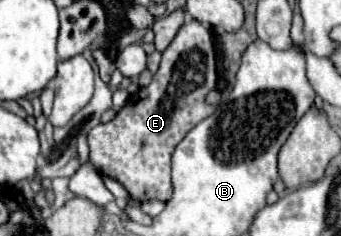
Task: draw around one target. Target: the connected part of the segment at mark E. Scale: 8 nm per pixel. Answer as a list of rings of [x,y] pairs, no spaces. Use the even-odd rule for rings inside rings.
[[[189,19],[163,51],[163,59],[153,81],[133,93],[115,119],[101,123],[87,133],[91,149],[89,163],[101,175],[117,179],[137,201],[169,201],[173,195],[171,155],[197,123],[213,115],[215,107],[205,105],[205,95],[215,89],[215,83],[213,35],[203,23]]]

